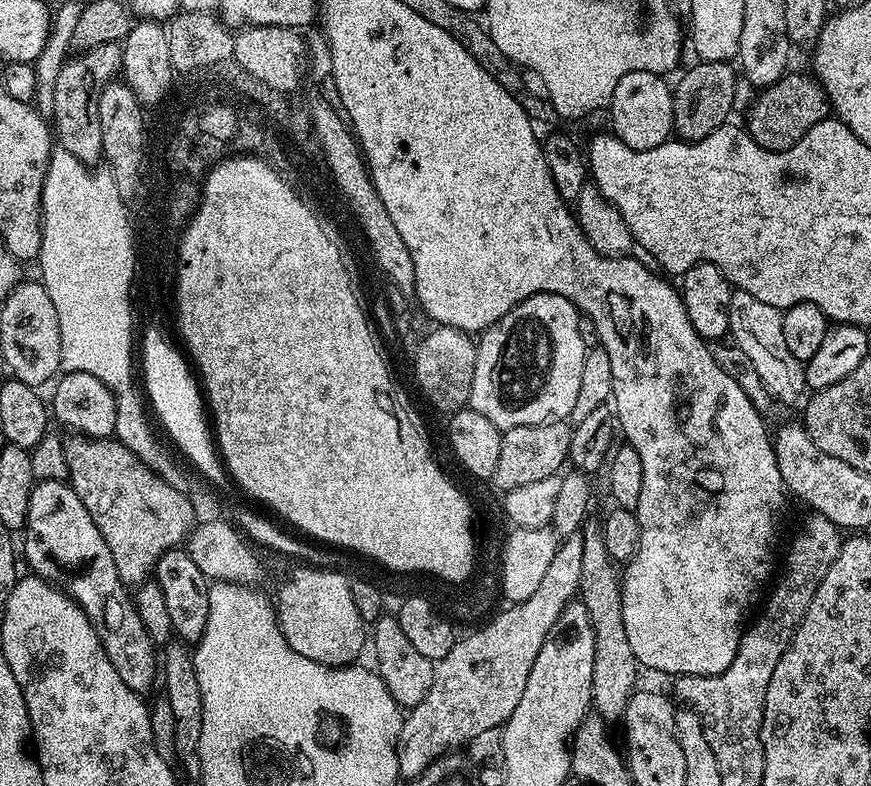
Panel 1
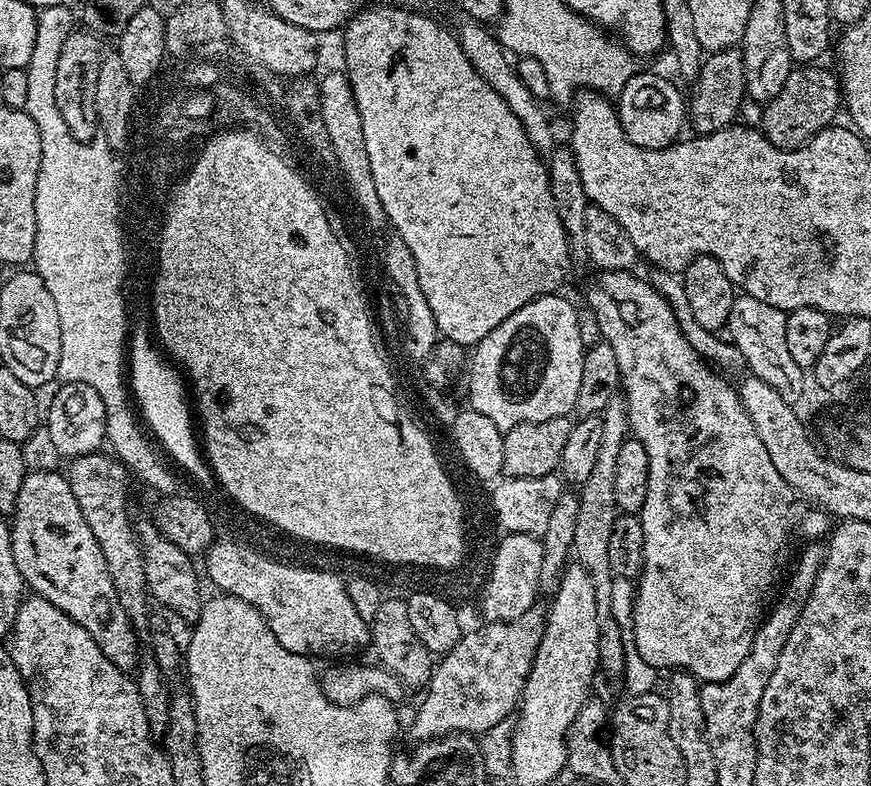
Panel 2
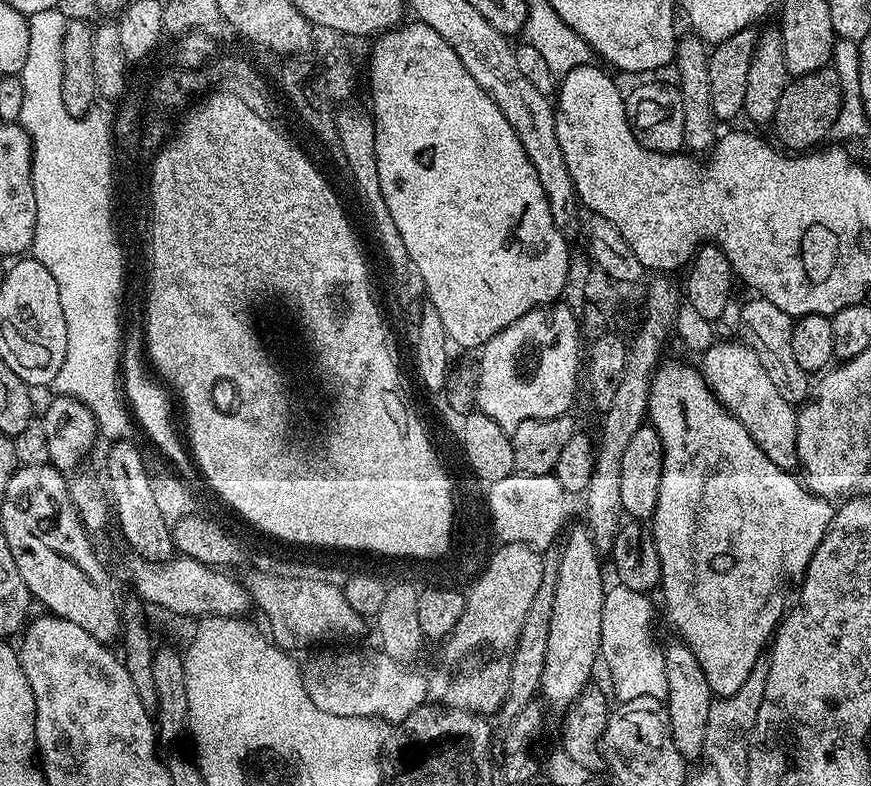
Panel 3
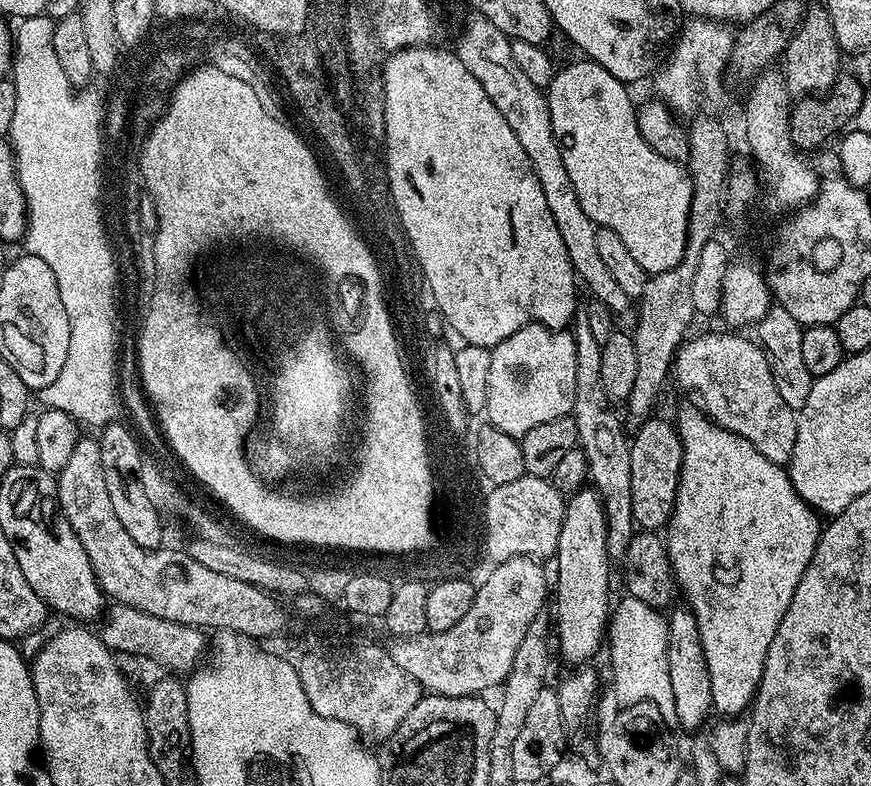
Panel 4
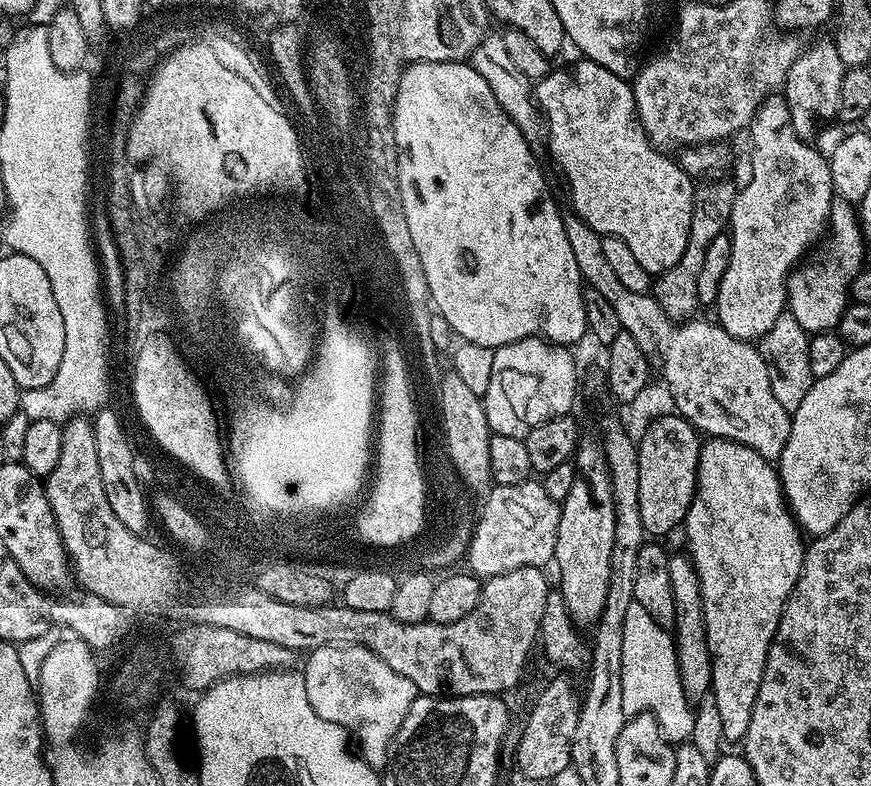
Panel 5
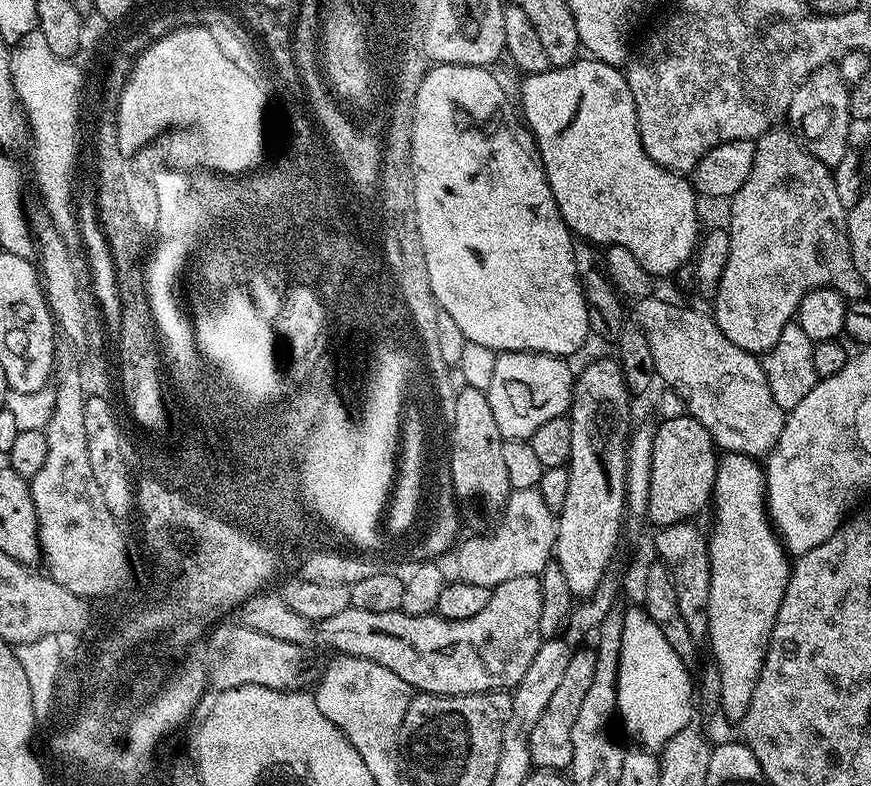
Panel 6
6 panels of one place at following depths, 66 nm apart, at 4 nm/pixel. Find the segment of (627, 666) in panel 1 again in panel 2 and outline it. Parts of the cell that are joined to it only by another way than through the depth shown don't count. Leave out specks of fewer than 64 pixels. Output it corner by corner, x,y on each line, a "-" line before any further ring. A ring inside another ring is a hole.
617,394
614,398
610,400
607,406
604,408
603,412
600,414
602,424
602,437
601,445
598,446
597,464
594,465
593,473
587,478
586,482
581,485
579,491
579,508
578,508
578,521
577,529
574,530
574,542
573,555
580,563
582,567
590,574
591,582
594,584
595,590
595,602
598,607
598,618
600,620
599,624
599,660
600,668
604,673
610,672
616,674
616,676
621,675
625,668
625,654
628,651
628,646
626,643
626,638
622,636
624,632
623,627
617,623
615,619
612,618
612,610
610,608
611,593
613,590
613,582
616,579
612,571
610,570
610,554
607,553
607,547
610,546
610,533
613,529
614,522
616,521
618,515
618,506
614,499
614,485
615,485
615,463
618,462
619,447
622,446
622,442
628,438
629,426
628,426
628,407
627,401
624,399
623,395

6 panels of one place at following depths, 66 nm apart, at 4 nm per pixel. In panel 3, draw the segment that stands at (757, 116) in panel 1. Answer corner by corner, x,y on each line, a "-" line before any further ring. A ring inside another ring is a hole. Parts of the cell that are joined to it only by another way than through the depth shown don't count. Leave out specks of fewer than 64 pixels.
829,66
805,76
797,76
784,88
776,107
774,127
777,138
781,140
779,143
785,149
803,154
823,145
829,139
834,122
846,99
844,84
834,69
835,67

